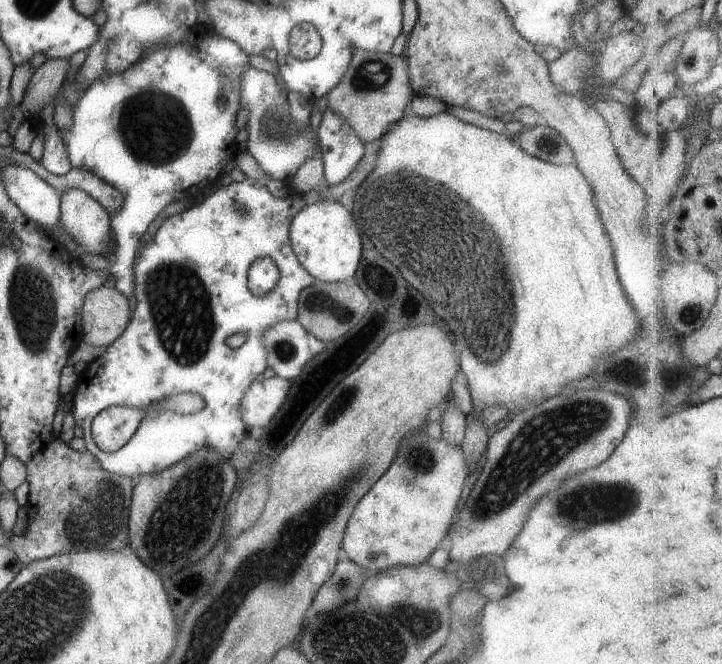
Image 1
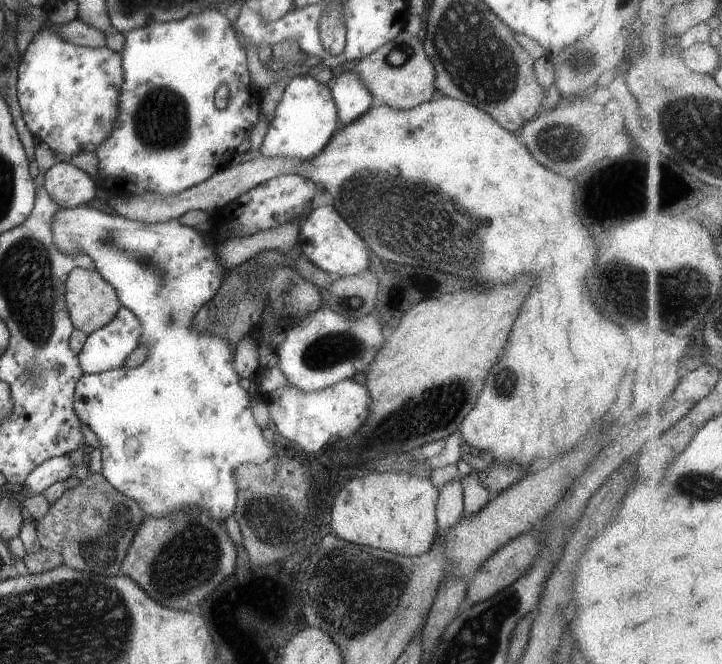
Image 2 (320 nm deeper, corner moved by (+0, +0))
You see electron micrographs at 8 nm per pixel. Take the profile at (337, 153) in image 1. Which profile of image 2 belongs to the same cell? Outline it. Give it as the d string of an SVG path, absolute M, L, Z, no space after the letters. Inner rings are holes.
M353 69L333 75L328 81L328 87L336 106L339 127L355 120L376 103L360 74Z

